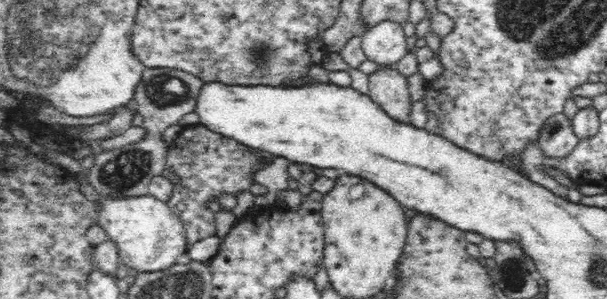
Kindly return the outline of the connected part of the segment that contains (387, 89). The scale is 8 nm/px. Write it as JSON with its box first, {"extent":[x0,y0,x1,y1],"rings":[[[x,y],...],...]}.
{"extent":[368,66,411,125],"rings":[[[379,66],[379,69],[368,75],[368,97],[378,104],[382,111],[397,119],[401,123],[410,125],[411,100],[410,92],[408,91],[408,83],[406,83],[406,76],[402,75],[400,71],[393,66]]]}

